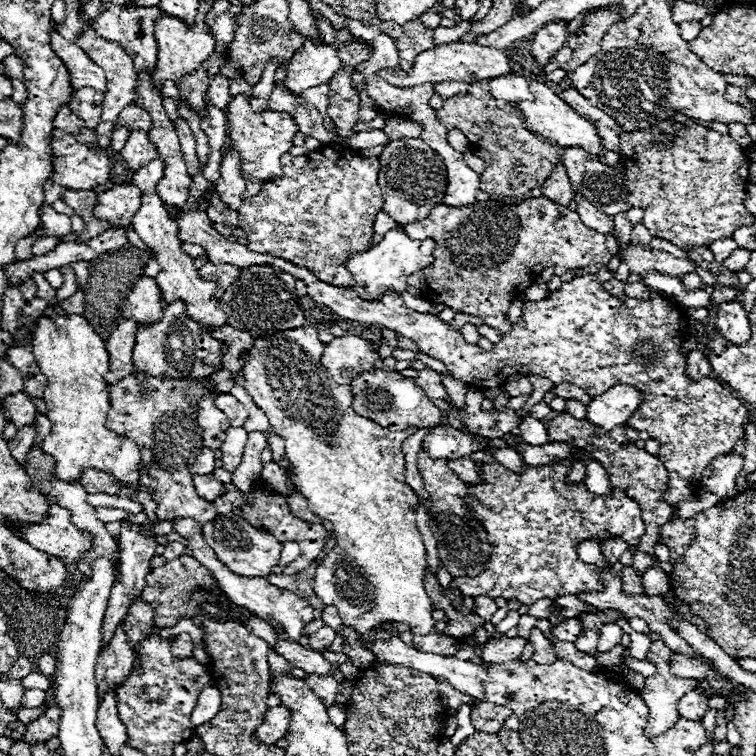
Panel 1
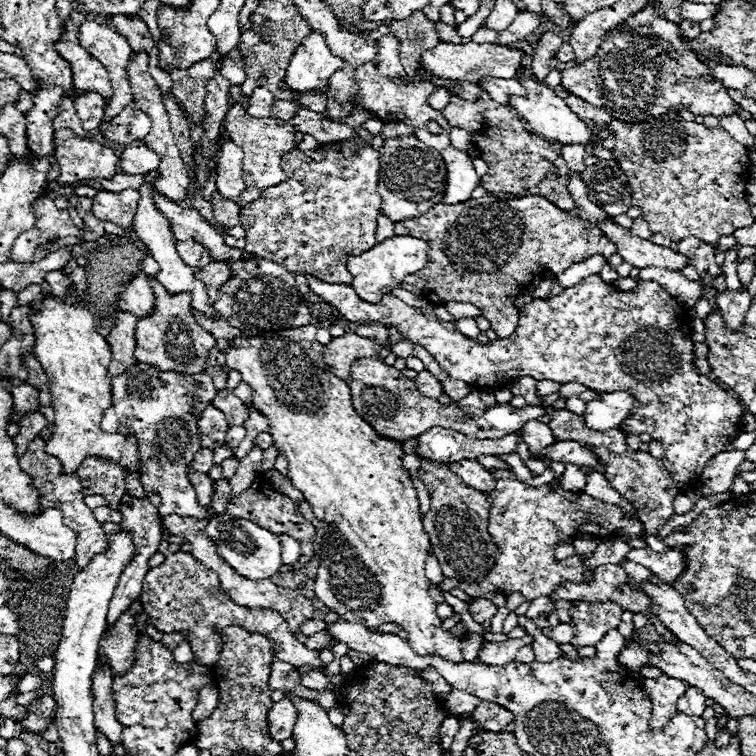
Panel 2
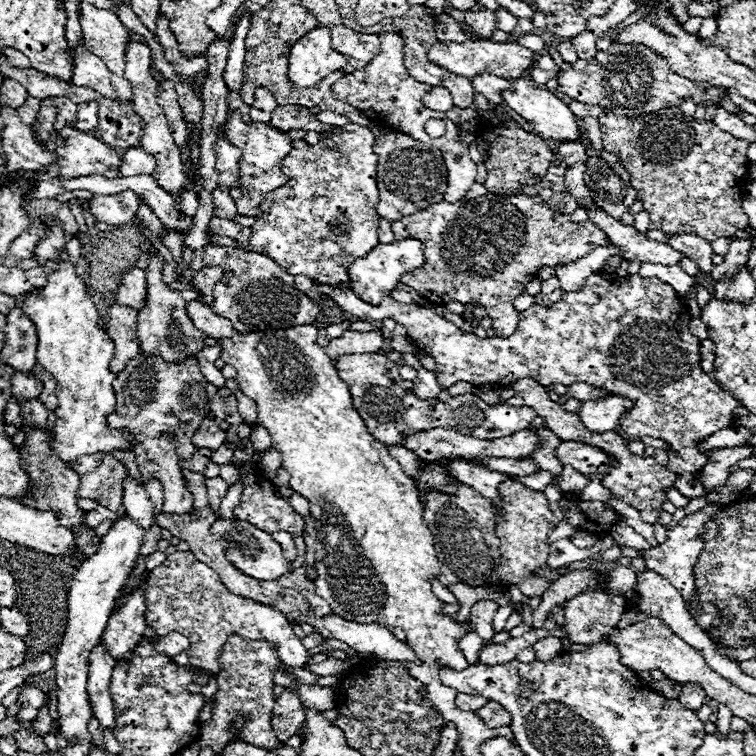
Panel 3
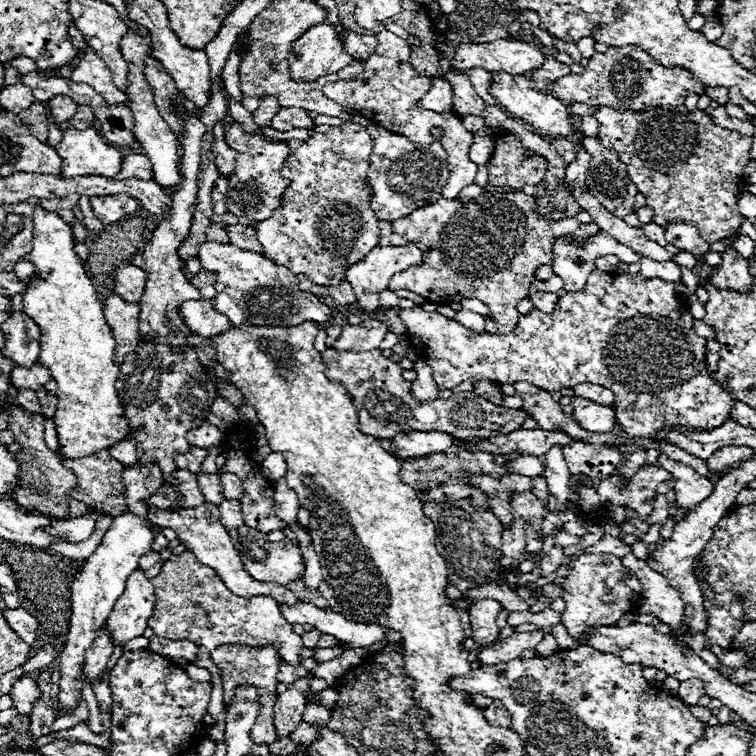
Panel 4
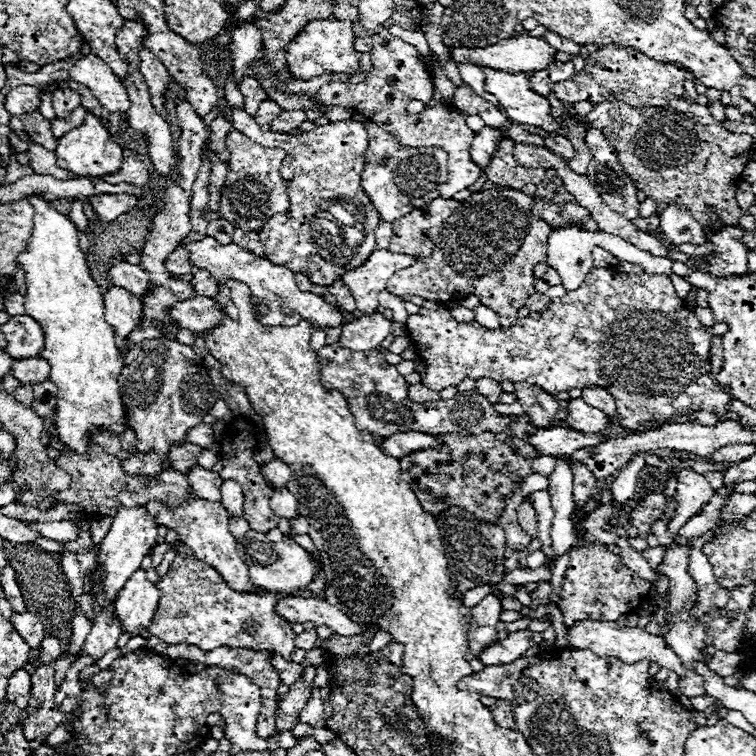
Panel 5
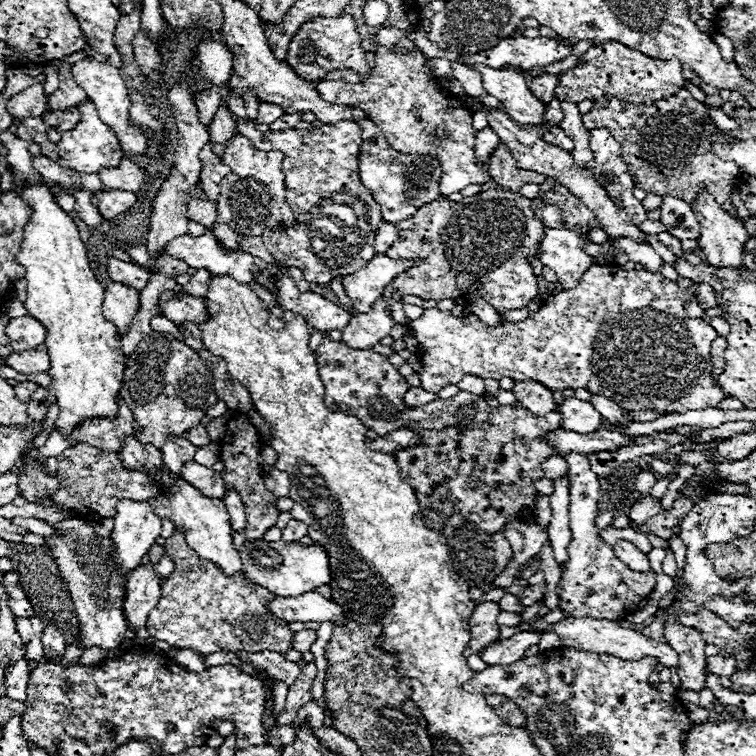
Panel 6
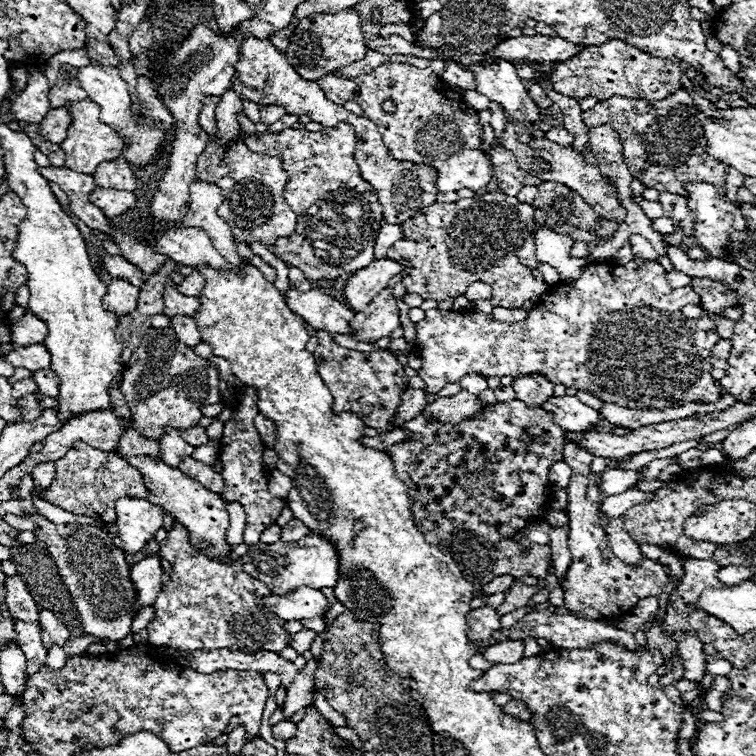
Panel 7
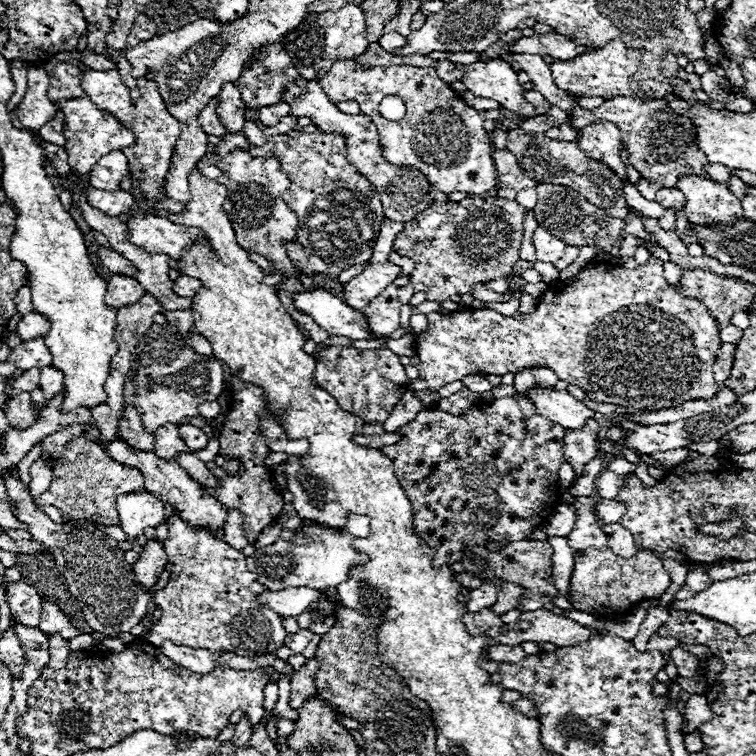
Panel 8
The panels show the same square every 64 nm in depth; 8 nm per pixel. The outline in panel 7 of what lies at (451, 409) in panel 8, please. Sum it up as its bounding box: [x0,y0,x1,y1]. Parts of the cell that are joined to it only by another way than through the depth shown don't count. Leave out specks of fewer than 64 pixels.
[426,390,484,422]

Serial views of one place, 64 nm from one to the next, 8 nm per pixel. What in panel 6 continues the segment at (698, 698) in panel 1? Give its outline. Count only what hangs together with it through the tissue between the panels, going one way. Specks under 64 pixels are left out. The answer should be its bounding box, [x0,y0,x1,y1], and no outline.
[664,604,706,692]

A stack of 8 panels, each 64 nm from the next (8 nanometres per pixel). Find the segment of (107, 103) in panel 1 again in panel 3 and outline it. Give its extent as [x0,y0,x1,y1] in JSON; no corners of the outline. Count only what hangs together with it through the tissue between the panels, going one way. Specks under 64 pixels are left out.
[78,2,132,102]

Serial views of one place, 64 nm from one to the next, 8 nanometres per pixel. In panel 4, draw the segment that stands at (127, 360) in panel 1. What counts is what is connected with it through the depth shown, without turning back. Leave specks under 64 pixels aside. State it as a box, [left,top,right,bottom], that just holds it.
[104,292,140,364]

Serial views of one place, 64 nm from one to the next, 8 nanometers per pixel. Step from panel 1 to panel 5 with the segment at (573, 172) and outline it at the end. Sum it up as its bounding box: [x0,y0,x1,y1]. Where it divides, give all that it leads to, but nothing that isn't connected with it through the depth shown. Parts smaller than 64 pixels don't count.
[544,132,574,160]

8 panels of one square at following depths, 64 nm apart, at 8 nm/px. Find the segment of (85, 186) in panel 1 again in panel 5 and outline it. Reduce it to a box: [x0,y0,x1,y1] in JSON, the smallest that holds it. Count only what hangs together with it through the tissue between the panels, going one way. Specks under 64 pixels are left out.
[56,110,124,176]

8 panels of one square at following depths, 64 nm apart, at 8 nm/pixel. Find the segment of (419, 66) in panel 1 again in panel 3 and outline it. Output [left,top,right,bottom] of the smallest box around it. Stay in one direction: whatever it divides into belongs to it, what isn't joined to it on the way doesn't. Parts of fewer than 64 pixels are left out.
[428,40,536,78]

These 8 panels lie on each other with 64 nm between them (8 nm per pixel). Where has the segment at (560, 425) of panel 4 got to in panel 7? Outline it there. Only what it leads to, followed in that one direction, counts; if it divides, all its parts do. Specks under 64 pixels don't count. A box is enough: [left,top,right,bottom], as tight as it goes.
[512,374,554,408]

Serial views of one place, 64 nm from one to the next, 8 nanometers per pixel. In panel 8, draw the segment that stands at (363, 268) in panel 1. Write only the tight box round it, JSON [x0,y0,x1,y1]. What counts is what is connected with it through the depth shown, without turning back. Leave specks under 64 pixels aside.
[344,262,402,310]

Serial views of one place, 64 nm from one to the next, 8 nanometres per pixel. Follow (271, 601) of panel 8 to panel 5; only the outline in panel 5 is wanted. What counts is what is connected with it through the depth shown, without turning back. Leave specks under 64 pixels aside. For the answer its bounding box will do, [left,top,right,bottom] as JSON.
[274,596,364,636]

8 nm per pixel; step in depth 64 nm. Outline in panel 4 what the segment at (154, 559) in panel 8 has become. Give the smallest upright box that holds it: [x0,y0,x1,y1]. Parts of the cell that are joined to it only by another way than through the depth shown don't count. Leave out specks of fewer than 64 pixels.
[108,570,156,646]

